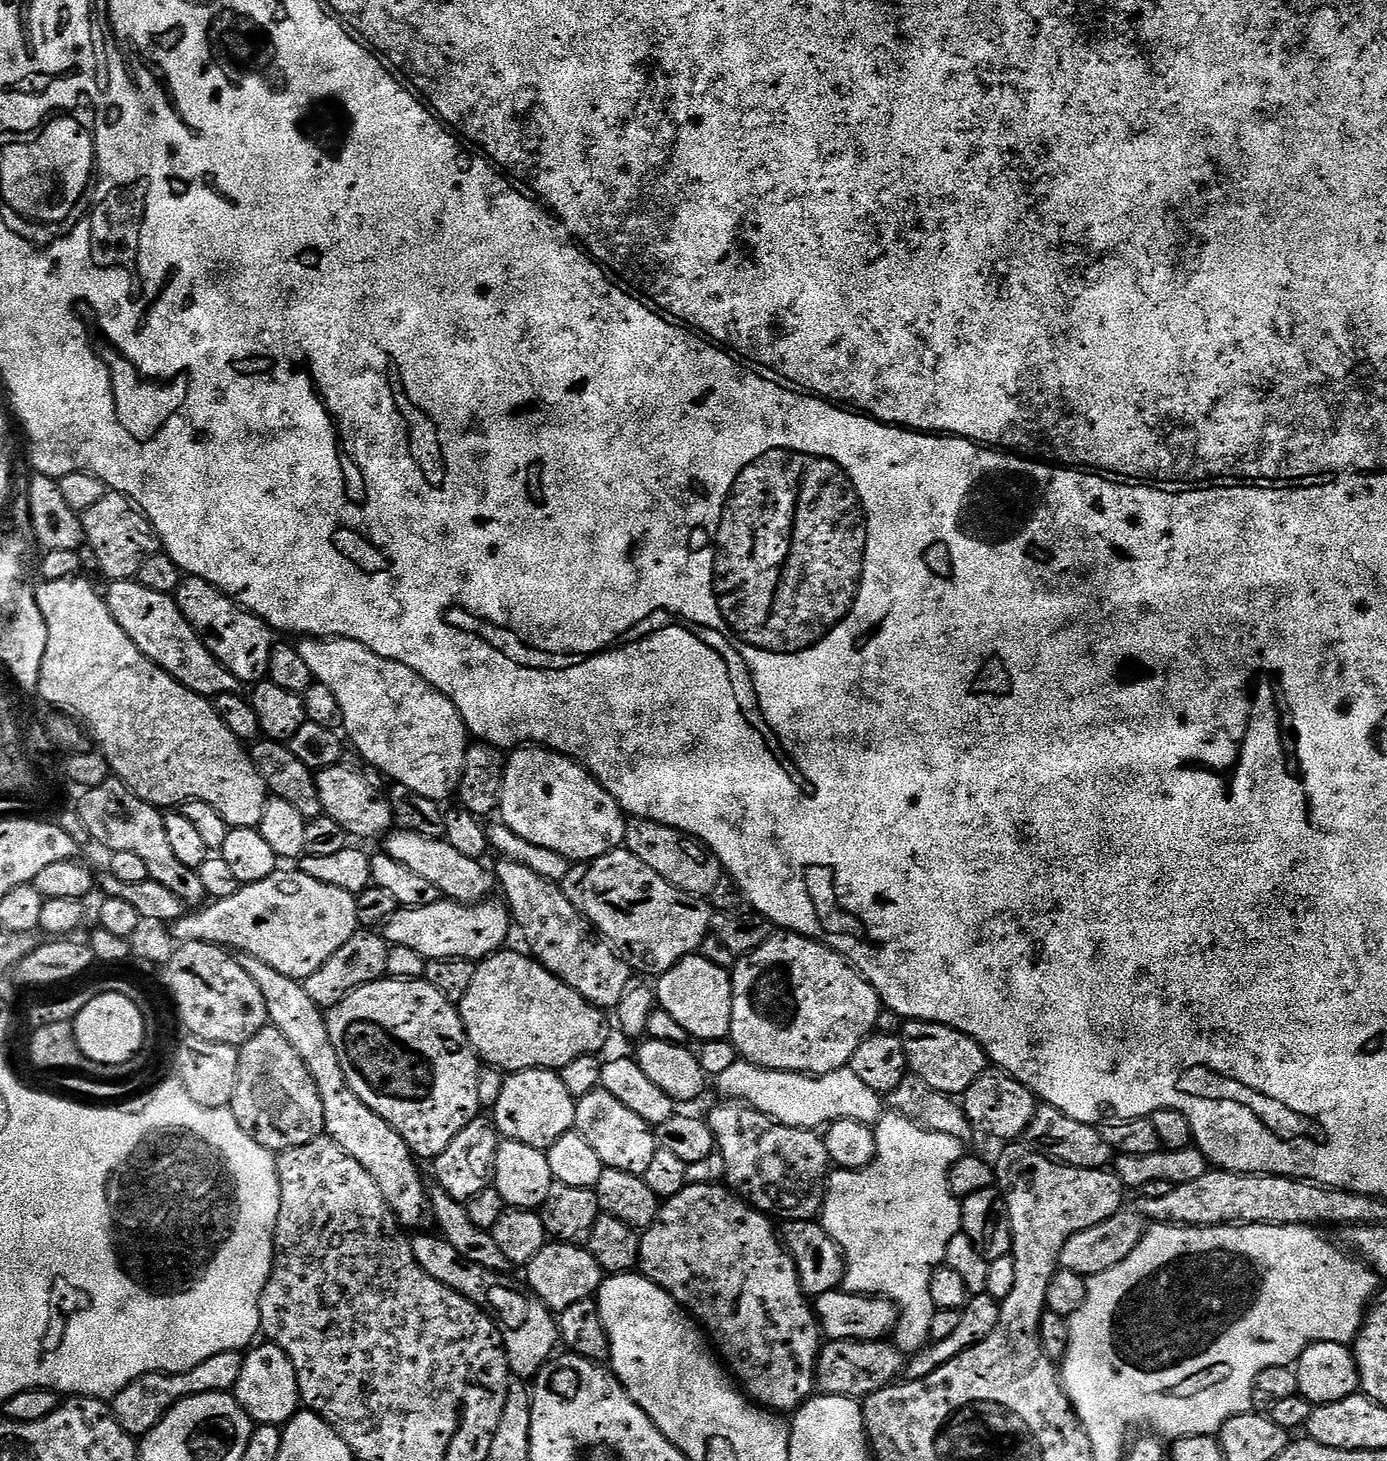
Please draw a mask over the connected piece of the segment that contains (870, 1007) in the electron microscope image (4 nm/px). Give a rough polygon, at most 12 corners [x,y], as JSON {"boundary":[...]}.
{"boundary":[[787,930],[739,957],[732,1045],[825,1076],[873,1035],[880,995]]}

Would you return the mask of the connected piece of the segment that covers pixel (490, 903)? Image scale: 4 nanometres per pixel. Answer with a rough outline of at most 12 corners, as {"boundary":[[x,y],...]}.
{"boundary":[[507,903],[401,906],[389,945],[479,962],[513,931]]}

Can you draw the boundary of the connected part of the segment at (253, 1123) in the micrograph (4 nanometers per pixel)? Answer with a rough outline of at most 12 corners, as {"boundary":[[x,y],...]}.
{"boundary":[[277,1028],[241,1044],[230,1105],[279,1154],[325,1135],[306,1062]]}

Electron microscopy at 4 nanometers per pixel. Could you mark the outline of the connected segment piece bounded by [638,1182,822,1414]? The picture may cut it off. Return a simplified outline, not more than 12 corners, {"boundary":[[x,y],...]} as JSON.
{"boundary":[[689,1183],[638,1268],[757,1405],[817,1387],[820,1321],[777,1225]]}

